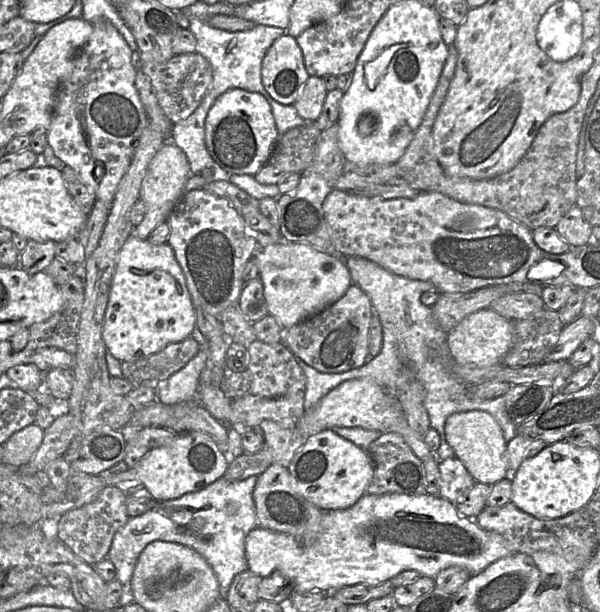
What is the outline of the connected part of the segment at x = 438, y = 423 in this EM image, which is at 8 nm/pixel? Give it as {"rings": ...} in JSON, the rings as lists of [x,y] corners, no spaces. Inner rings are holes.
{"rings":[[[346,257],[344,263],[349,270],[352,283],[359,287],[370,299],[374,313],[378,314],[382,329],[383,329],[383,345],[380,353],[375,357],[370,357],[369,360],[361,367],[342,373],[322,373],[309,366],[300,359],[297,359],[306,377],[306,393],[305,393],[305,410],[313,408],[324,396],[330,391],[349,380],[369,378],[378,382],[387,390],[392,392],[399,399],[399,392],[409,390],[411,381],[418,381],[424,389],[423,404],[426,408],[430,427],[435,429],[440,435],[440,446],[436,452],[438,460],[444,460],[455,456],[453,448],[449,445],[445,437],[445,422],[448,416],[455,412],[464,412],[471,410],[481,410],[488,412],[500,425],[504,439],[509,442],[517,434],[517,425],[509,418],[506,408],[505,399],[499,396],[492,399],[475,399],[470,397],[468,387],[472,384],[467,384],[457,378],[449,371],[442,363],[432,357],[432,352],[435,349],[440,349],[446,346],[446,332],[440,329],[432,317],[431,306],[424,305],[421,300],[421,294],[425,291],[437,291],[435,286],[427,281],[414,280],[399,275],[395,275],[384,269],[378,264],[360,257]]]}

